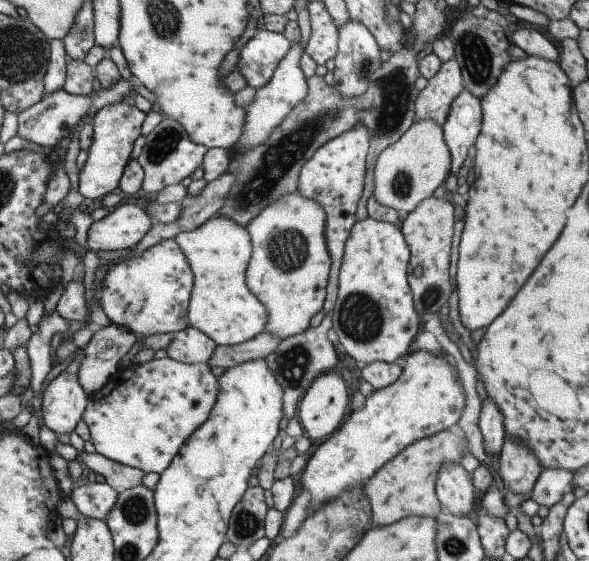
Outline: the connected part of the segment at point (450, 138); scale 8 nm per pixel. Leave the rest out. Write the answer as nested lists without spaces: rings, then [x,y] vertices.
[[[465,88],[451,102],[446,121],[443,122],[443,137],[450,151],[450,171],[459,175],[467,159],[467,149],[475,143],[481,129],[480,99]]]

